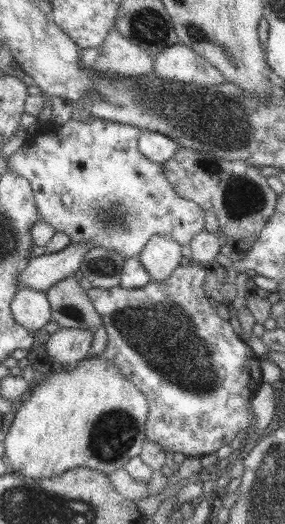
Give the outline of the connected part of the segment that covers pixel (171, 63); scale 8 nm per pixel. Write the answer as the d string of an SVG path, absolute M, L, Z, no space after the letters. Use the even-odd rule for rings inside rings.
M172 44L153 59L153 74L174 82L204 87L224 82L224 78L202 56L184 44Z

